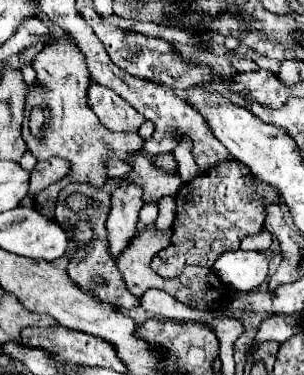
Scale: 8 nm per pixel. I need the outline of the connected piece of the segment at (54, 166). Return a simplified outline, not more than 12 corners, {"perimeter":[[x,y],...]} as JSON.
{"perimeter":[[63,158],[37,162],[31,172],[31,194],[71,172]]}

